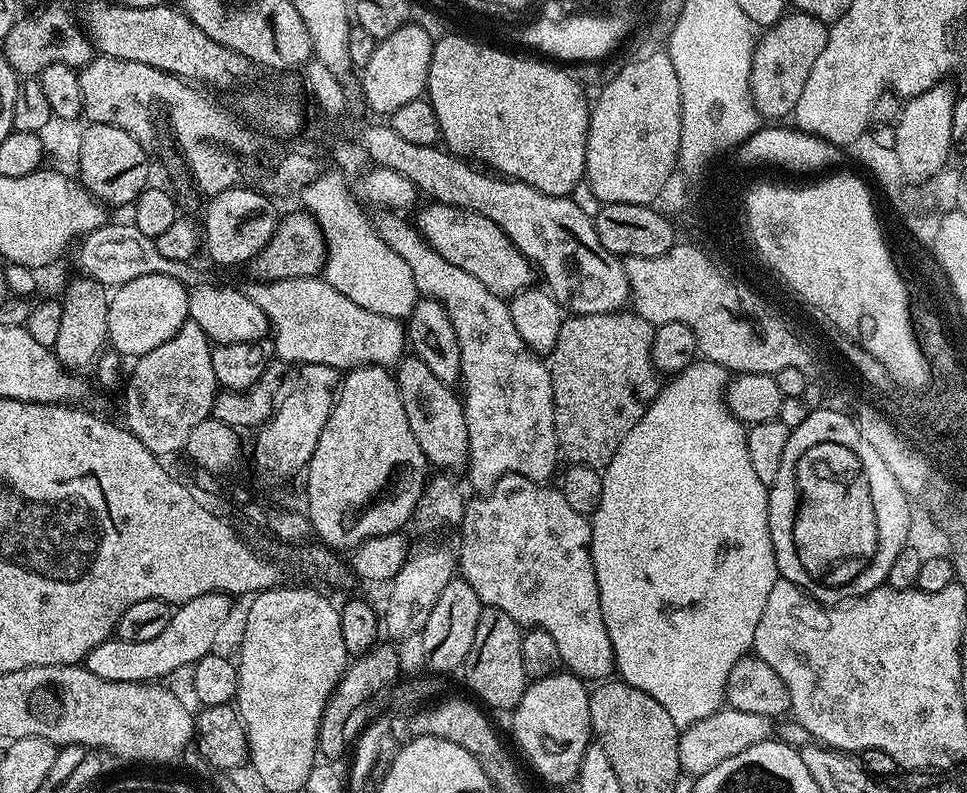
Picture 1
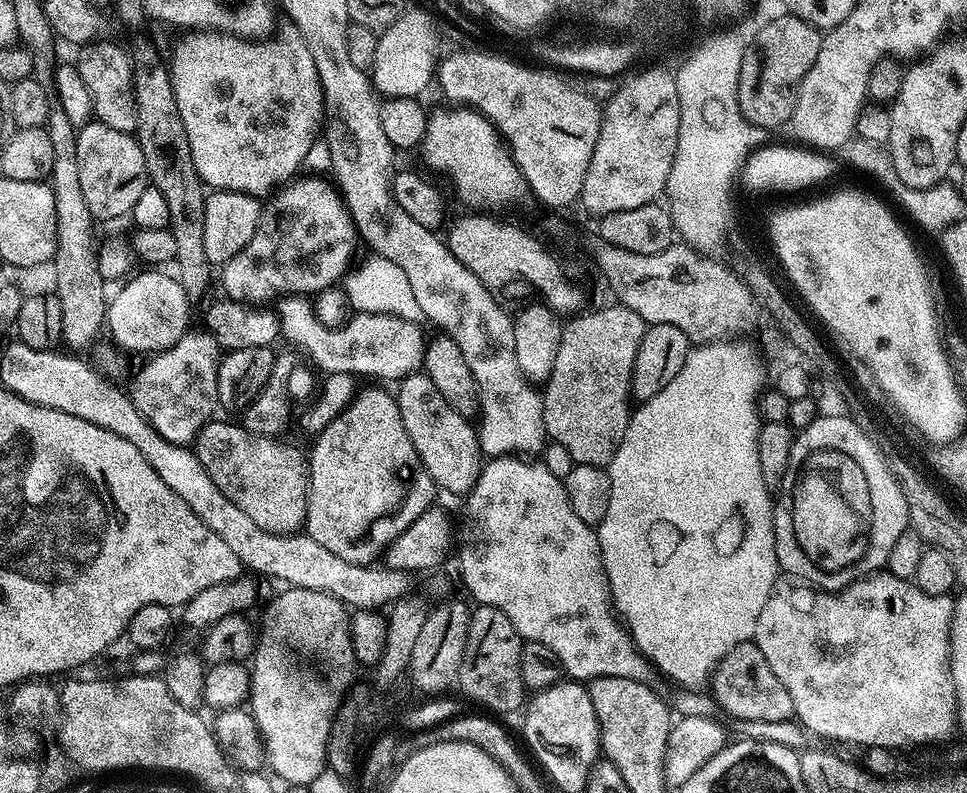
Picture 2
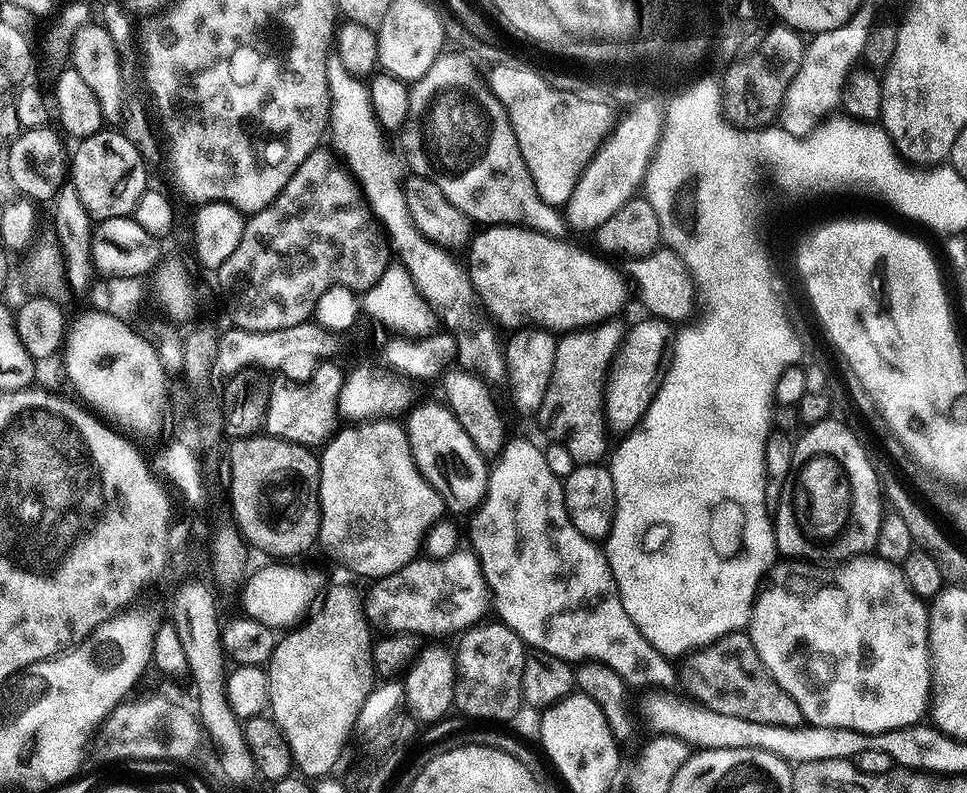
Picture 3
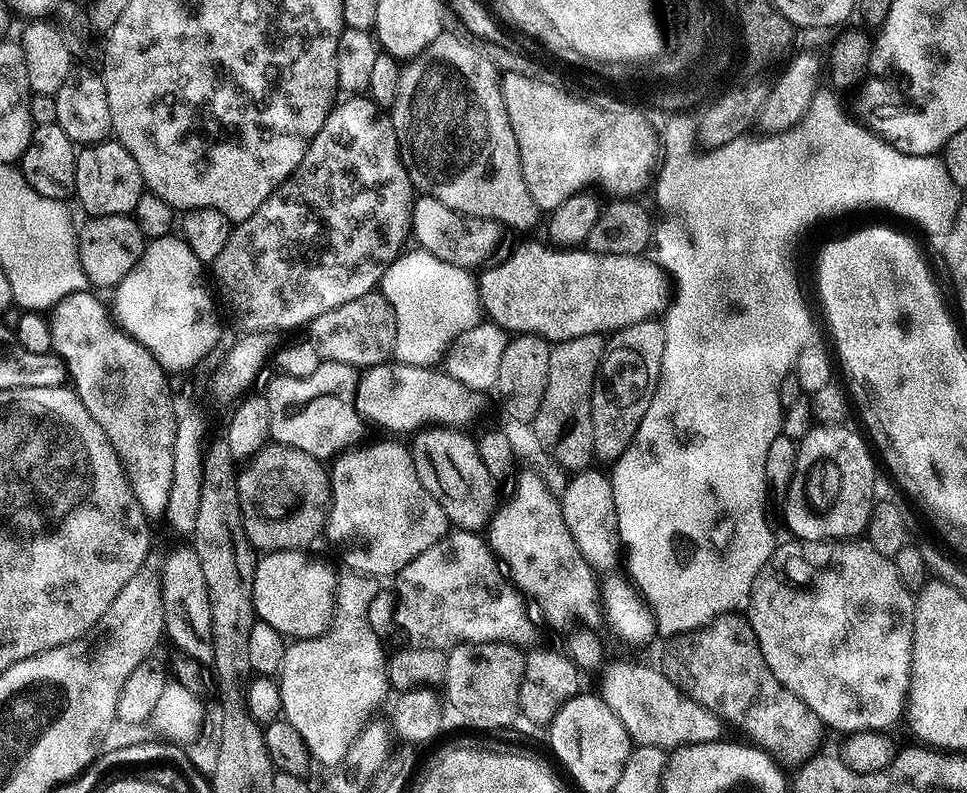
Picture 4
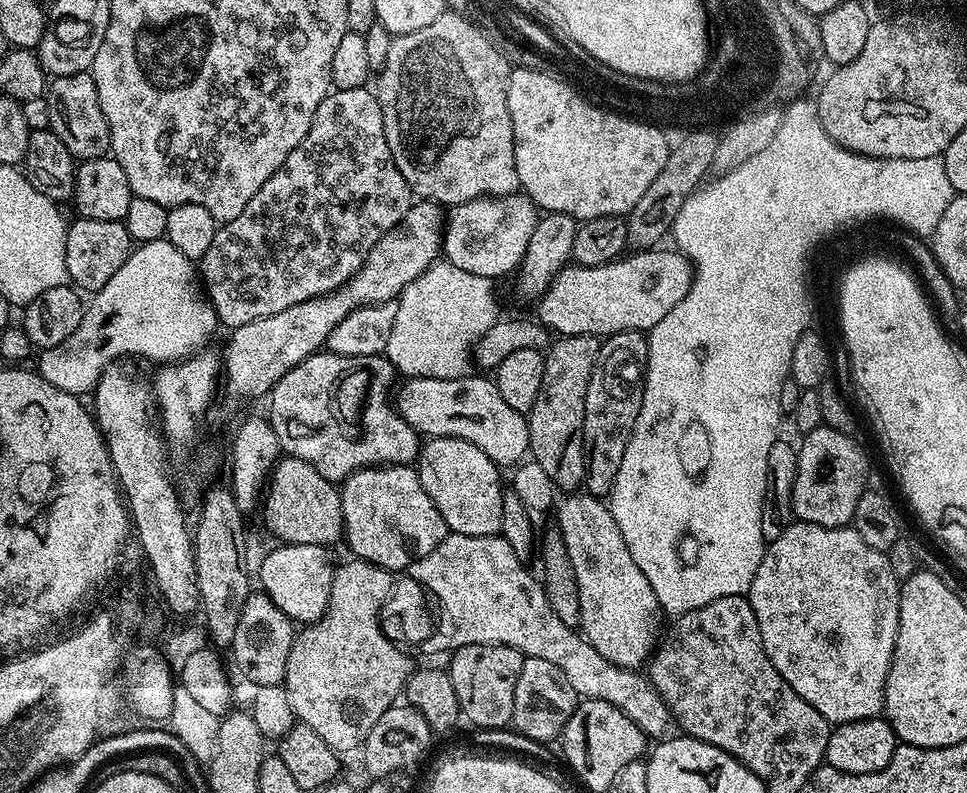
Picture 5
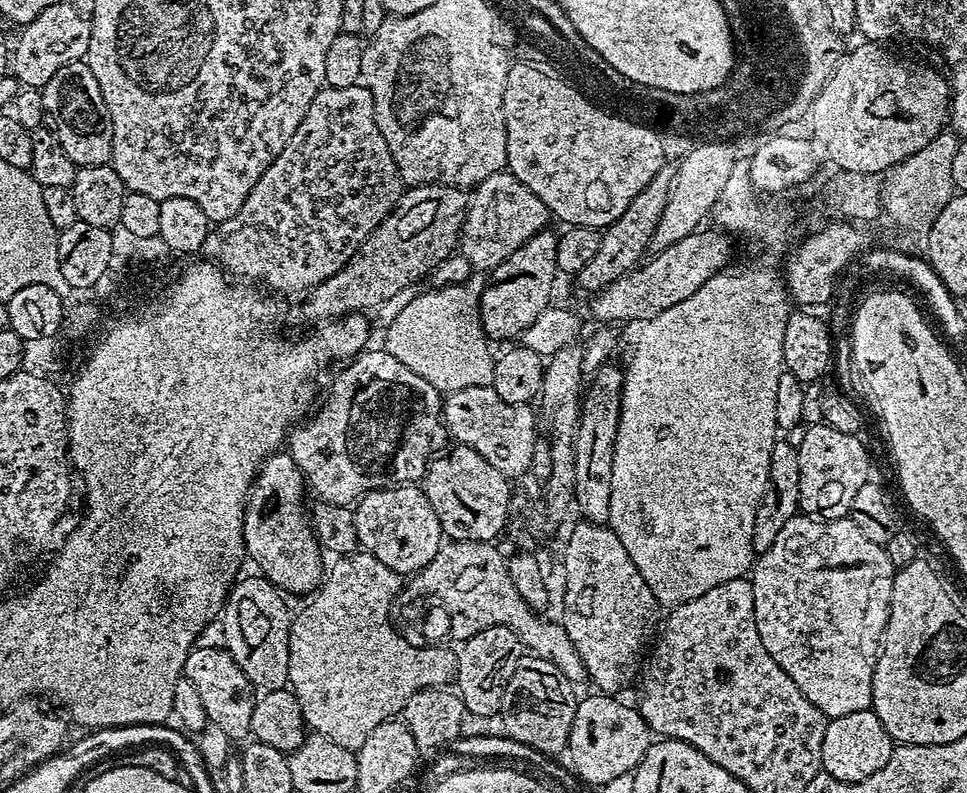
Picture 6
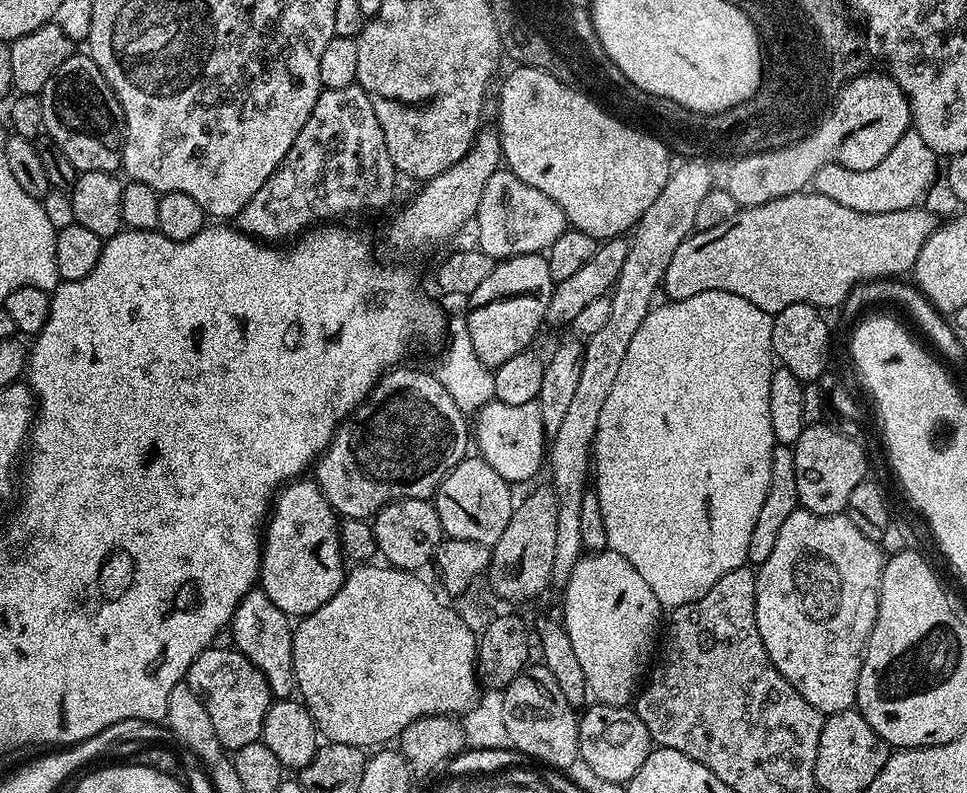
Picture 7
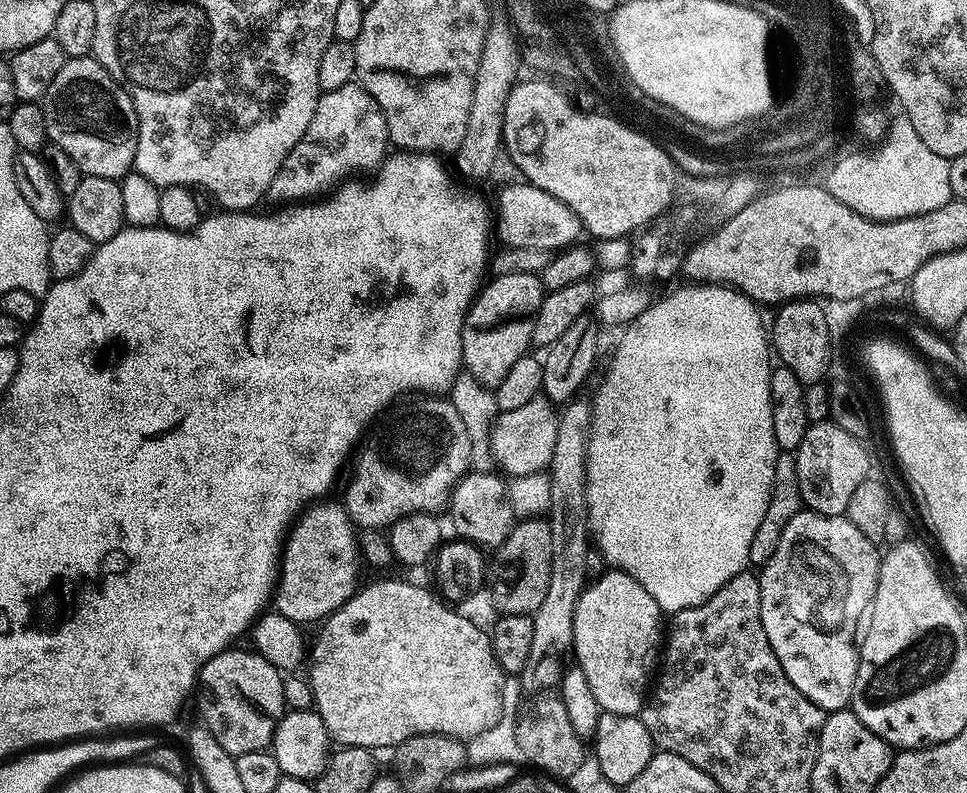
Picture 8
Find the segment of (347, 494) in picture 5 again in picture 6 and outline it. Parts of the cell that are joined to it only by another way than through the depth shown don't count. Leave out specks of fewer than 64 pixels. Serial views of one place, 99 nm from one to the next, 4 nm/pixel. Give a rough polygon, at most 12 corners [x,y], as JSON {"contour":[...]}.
{"contour":[[423,487],[368,492],[354,508],[360,548],[401,574],[440,552]]}

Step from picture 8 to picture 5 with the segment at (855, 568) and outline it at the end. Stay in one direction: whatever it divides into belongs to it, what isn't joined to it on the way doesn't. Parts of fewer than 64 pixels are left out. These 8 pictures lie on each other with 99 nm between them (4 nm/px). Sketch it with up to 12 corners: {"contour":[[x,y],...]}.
{"contour":[[793,522],[750,593],[835,726],[884,711],[900,584],[855,527]]}

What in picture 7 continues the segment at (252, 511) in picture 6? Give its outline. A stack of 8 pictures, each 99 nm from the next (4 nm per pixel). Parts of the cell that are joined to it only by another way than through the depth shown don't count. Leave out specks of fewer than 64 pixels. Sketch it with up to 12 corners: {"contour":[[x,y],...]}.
{"contour":[[315,479],[285,484],[259,587],[303,618],[338,594],[340,520]]}

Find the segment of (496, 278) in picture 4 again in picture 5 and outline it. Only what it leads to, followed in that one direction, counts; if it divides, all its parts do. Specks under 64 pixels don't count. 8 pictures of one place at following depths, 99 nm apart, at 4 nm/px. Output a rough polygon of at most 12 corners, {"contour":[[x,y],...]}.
{"contour":[[676,250],[565,267],[539,297],[561,337],[652,329],[694,279]]}

